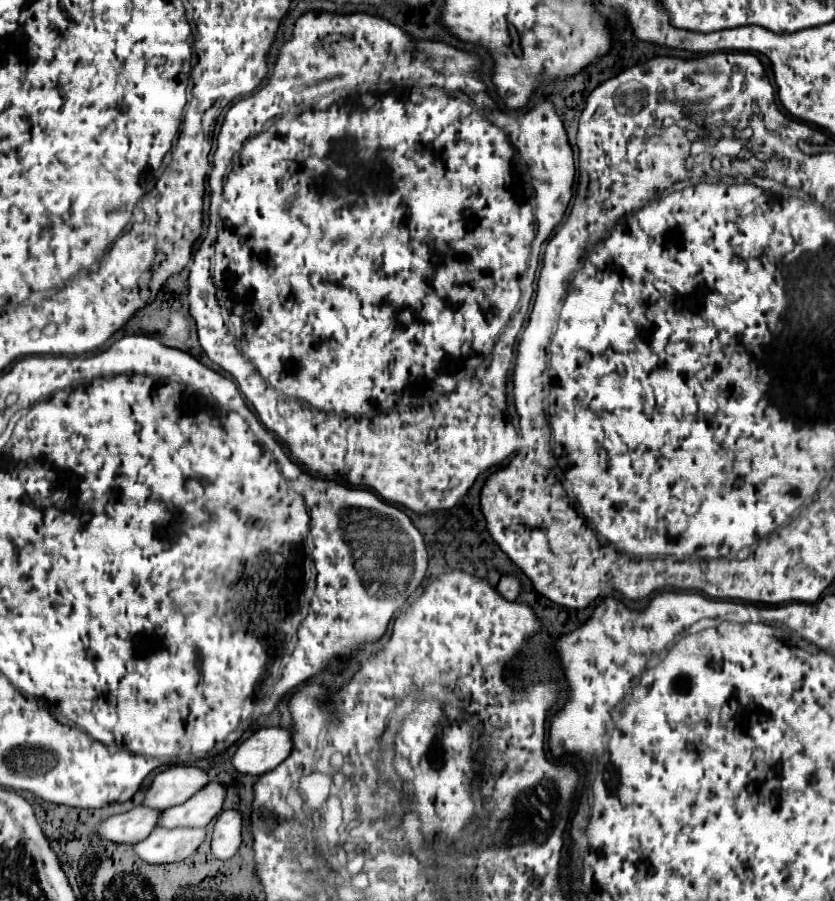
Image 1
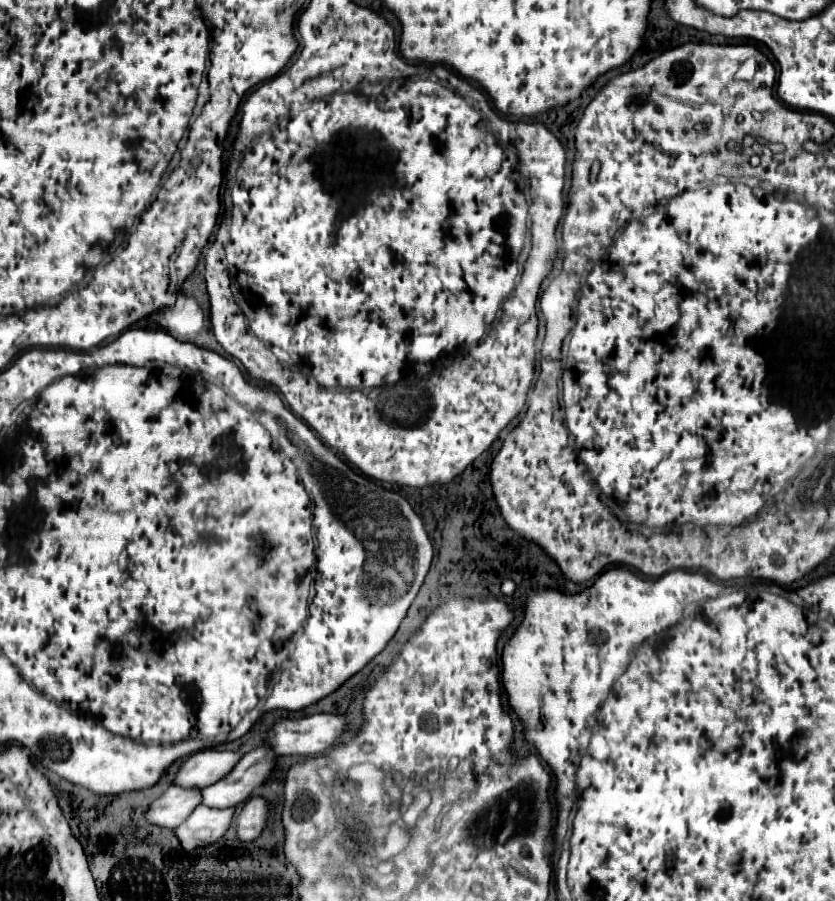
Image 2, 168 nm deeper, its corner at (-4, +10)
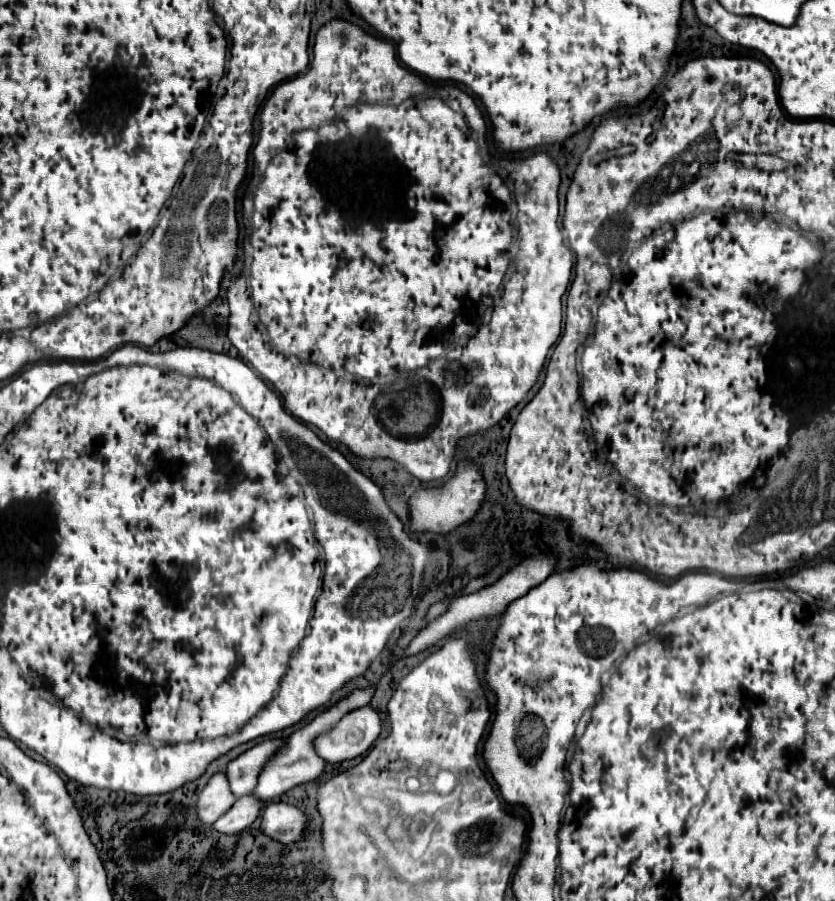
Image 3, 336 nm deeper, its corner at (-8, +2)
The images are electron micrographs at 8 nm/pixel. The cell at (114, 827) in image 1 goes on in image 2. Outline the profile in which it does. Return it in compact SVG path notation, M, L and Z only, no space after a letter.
M170 785L158 799L154 799L144 811L144 819L150 825L160 825L166 829L178 827L200 803L198 789L182 789Z

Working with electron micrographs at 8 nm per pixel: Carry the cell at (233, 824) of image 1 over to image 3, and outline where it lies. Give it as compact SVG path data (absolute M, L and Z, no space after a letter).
M268 803L262 813L262 829L280 843L298 843L304 839L308 817L294 805Z

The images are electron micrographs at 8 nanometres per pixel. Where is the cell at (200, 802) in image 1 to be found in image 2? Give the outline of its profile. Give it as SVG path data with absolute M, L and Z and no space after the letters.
M256 747L254 751L246 753L224 779L200 791L202 805L226 809L244 803L252 789L268 779L274 767L274 757L276 755L264 747Z

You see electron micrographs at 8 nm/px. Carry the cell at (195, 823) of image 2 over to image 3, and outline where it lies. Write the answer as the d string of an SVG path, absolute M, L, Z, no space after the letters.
M252 795L240 797L232 805L232 809L214 823L214 829L218 829L220 833L238 833L250 827L260 817L262 807L264 807L264 801L256 801L256 797Z

